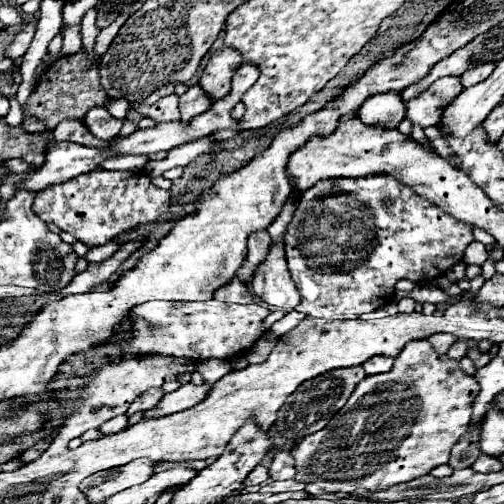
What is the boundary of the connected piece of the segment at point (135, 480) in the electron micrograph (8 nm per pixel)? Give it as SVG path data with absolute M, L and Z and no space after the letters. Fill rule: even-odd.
M133 460L117 470L101 470L87 476L79 488L89 502L105 502L109 496L145 482L153 474L153 460Z

